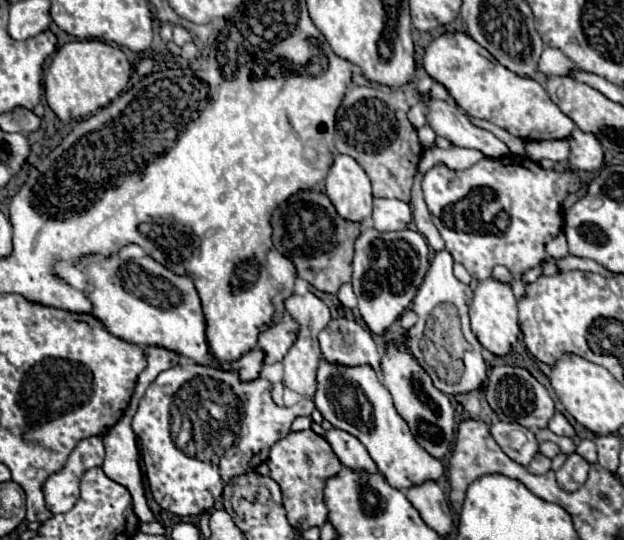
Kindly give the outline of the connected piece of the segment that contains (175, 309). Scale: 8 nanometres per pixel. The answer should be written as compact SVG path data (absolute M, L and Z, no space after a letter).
M114 255L90 261L84 265L84 273L94 285L94 291L88 293L88 299L94 305L92 315L98 317L116 337L136 345L166 347L182 357L194 359L196 363L218 367L222 371L234 371L242 381L254 381L260 377L266 359L262 349L252 349L232 363L222 363L212 357L206 339L202 303L188 275L174 275L148 255L142 259L120 259Z

